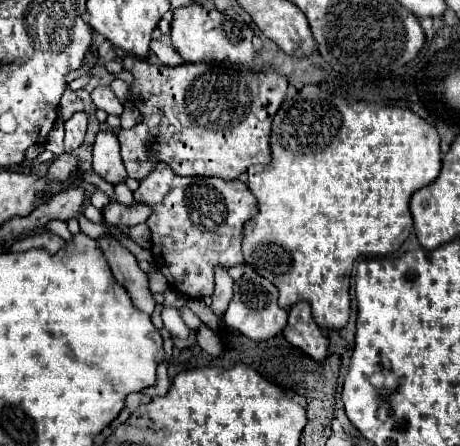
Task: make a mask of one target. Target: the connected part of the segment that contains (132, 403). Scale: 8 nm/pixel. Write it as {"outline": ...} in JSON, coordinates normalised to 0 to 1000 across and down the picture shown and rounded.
{"outline":[[[289,881],[289,886],[280,886],[276,895],[272,895],[272,917],[263,922],[263,930],[254,935],[254,944],[246,948],[246,957],[250,953],[259,953],[259,948],[267,948],[307,904],[324,904],[328,899],[328,890],[324,886],[315,886],[315,881]]]}

